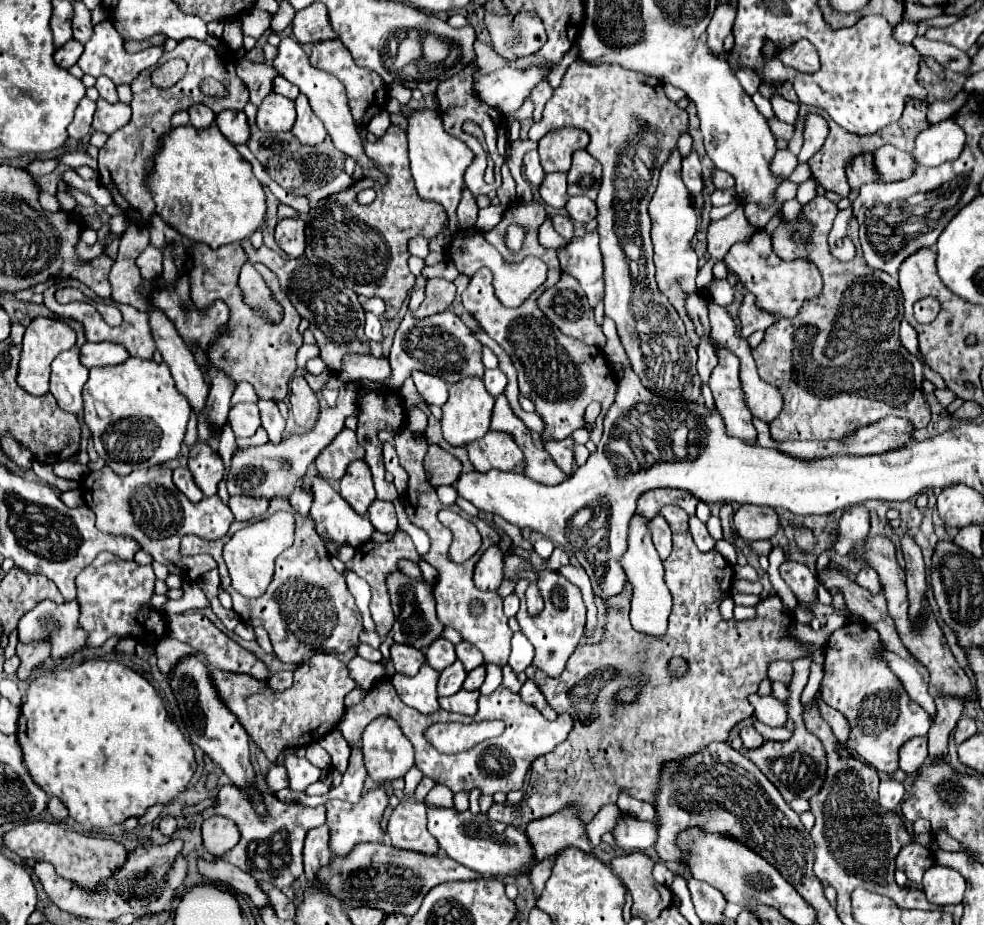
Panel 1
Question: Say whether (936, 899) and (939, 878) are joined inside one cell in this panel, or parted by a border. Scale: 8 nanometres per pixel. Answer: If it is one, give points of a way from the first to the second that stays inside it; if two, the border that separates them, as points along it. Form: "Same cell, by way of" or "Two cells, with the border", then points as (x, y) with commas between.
Same cell, by way of (938, 898)

